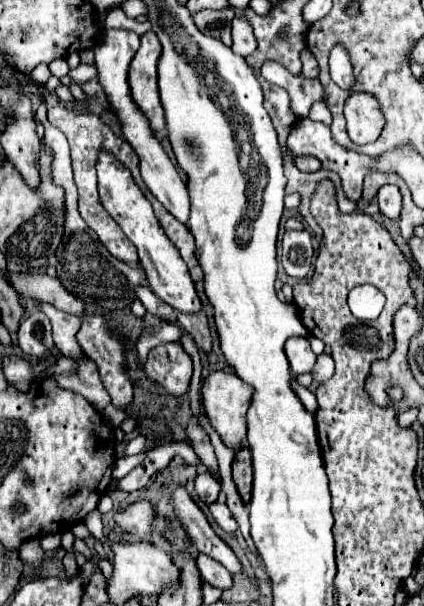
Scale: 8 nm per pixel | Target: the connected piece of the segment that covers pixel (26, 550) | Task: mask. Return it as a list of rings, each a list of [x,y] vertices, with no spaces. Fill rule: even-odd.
[[[39,538],[23,542],[23,546],[19,548],[19,556],[23,558],[23,562],[31,564],[33,568],[41,568],[45,554],[43,554],[43,550],[41,550],[41,546],[39,546]]]

